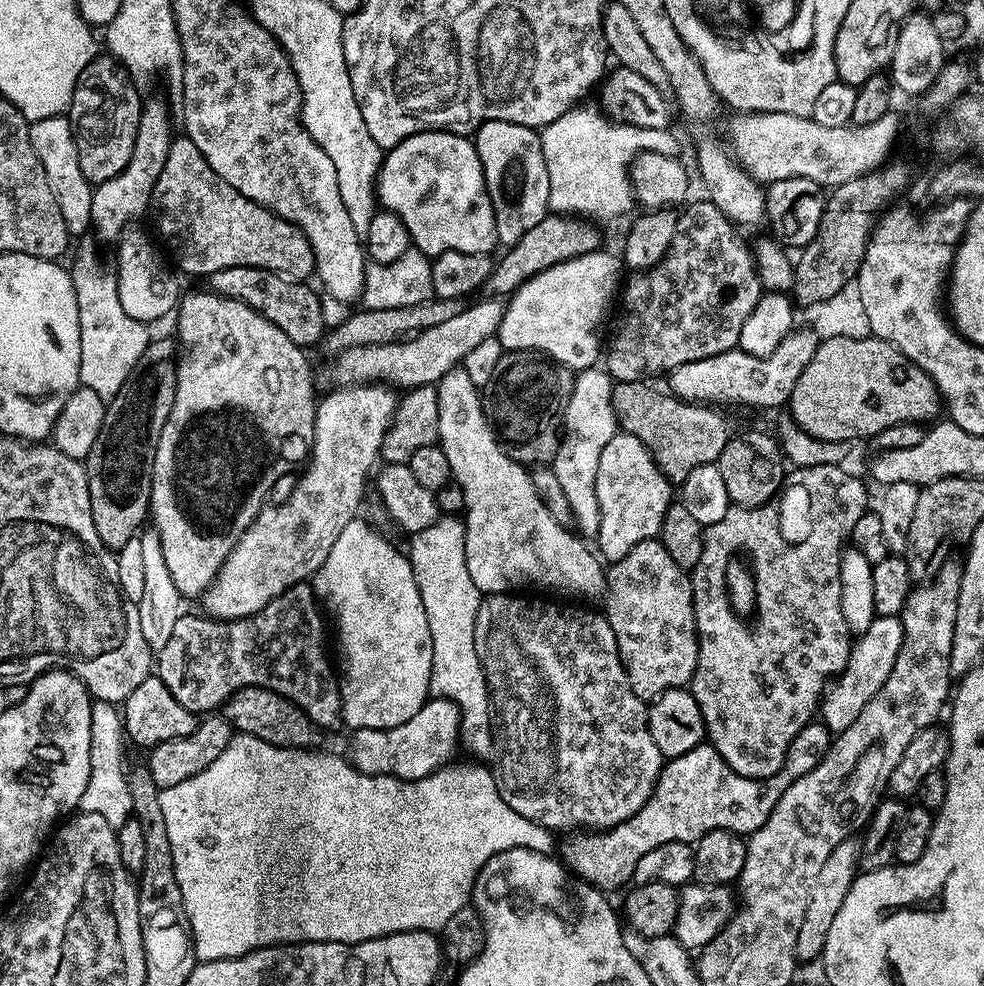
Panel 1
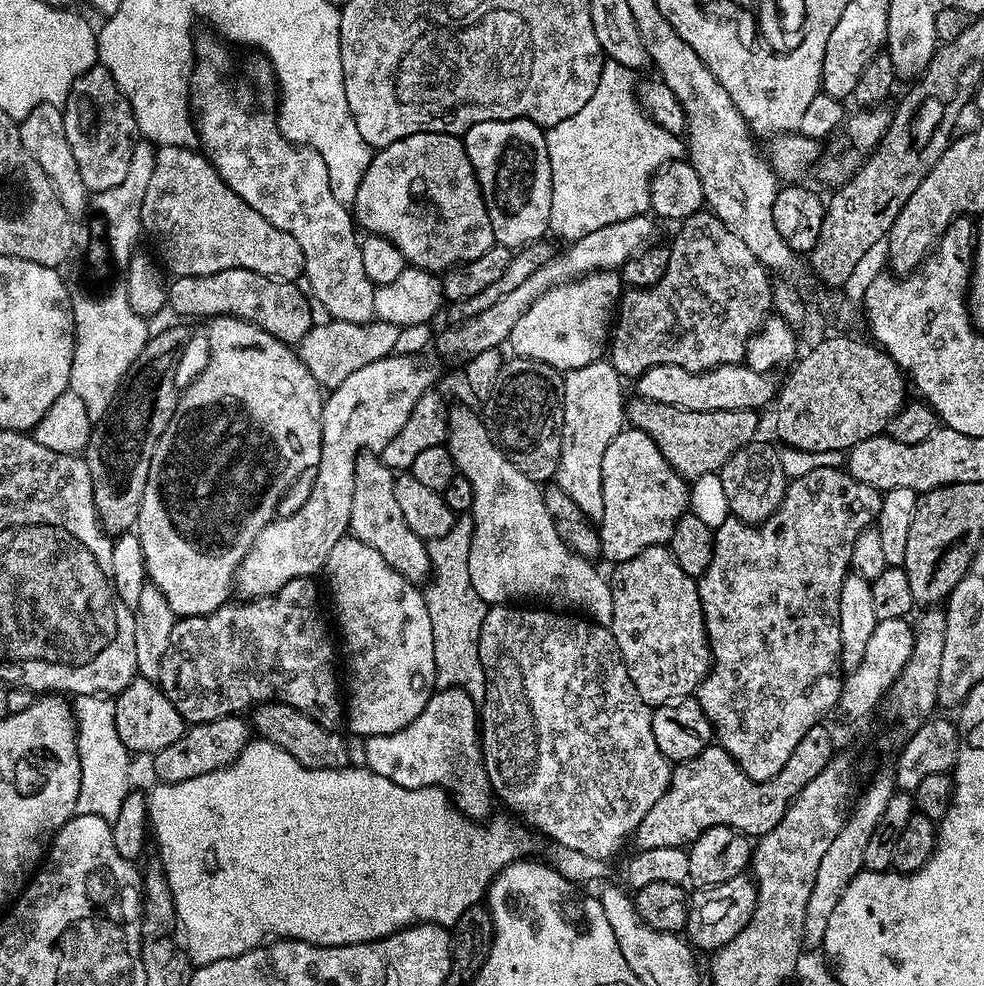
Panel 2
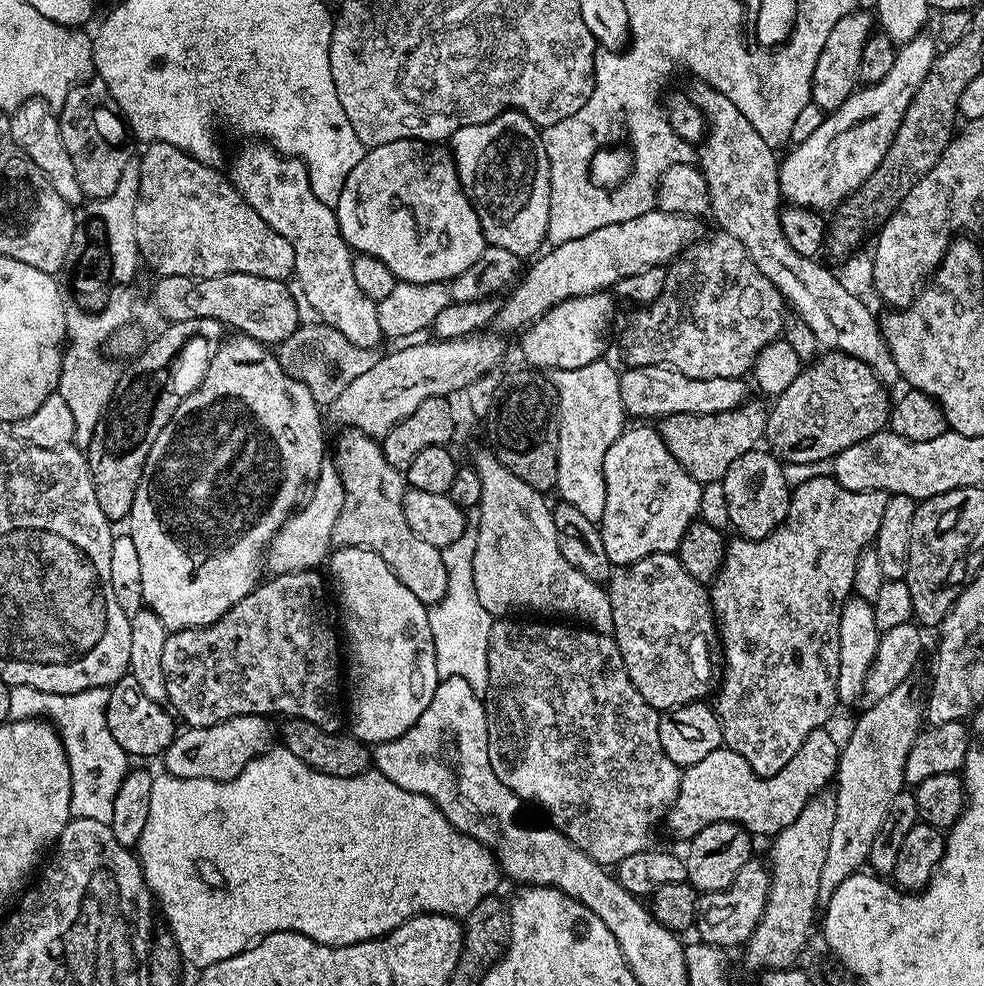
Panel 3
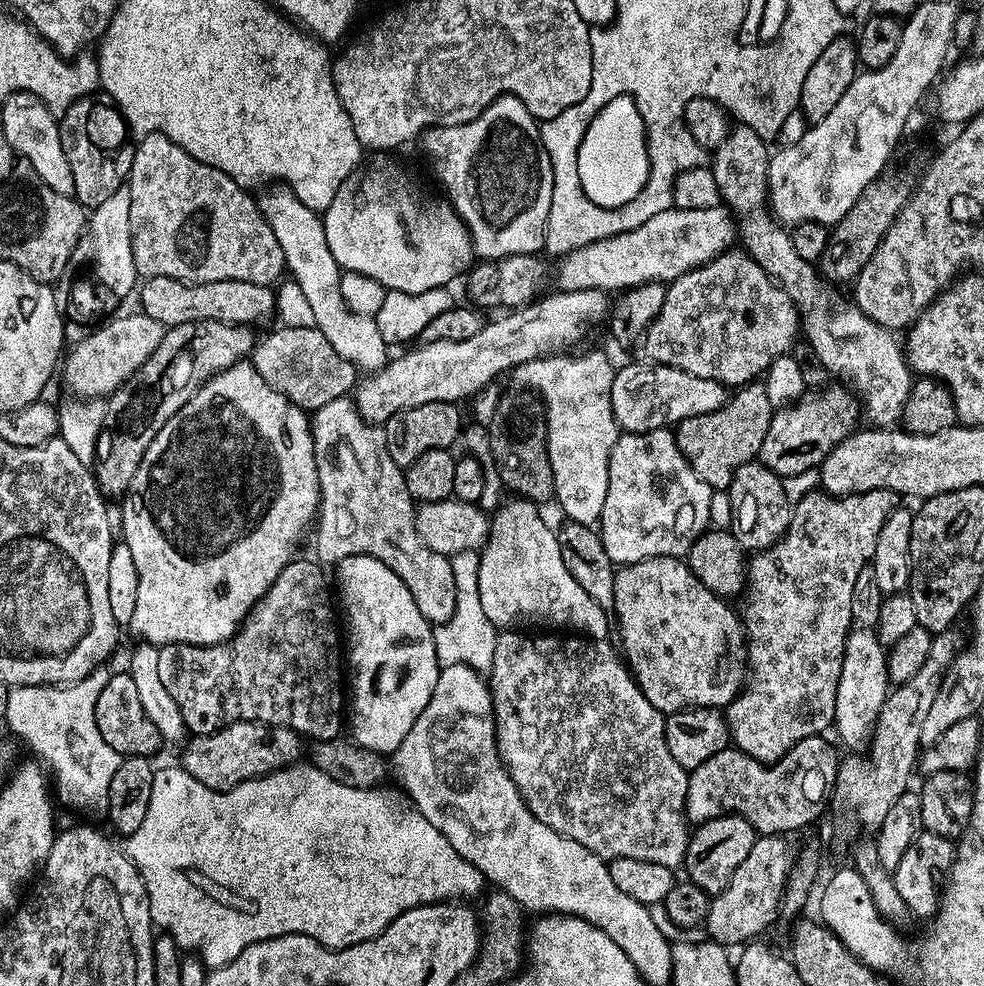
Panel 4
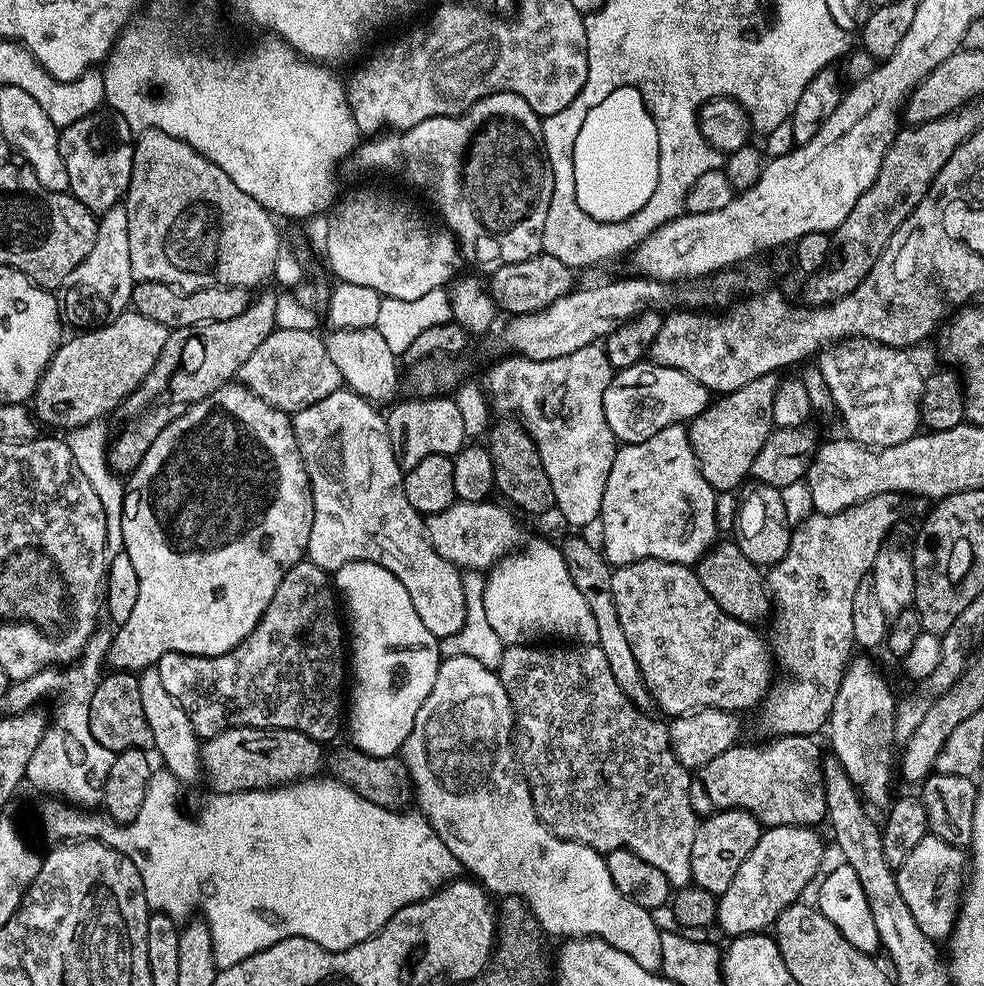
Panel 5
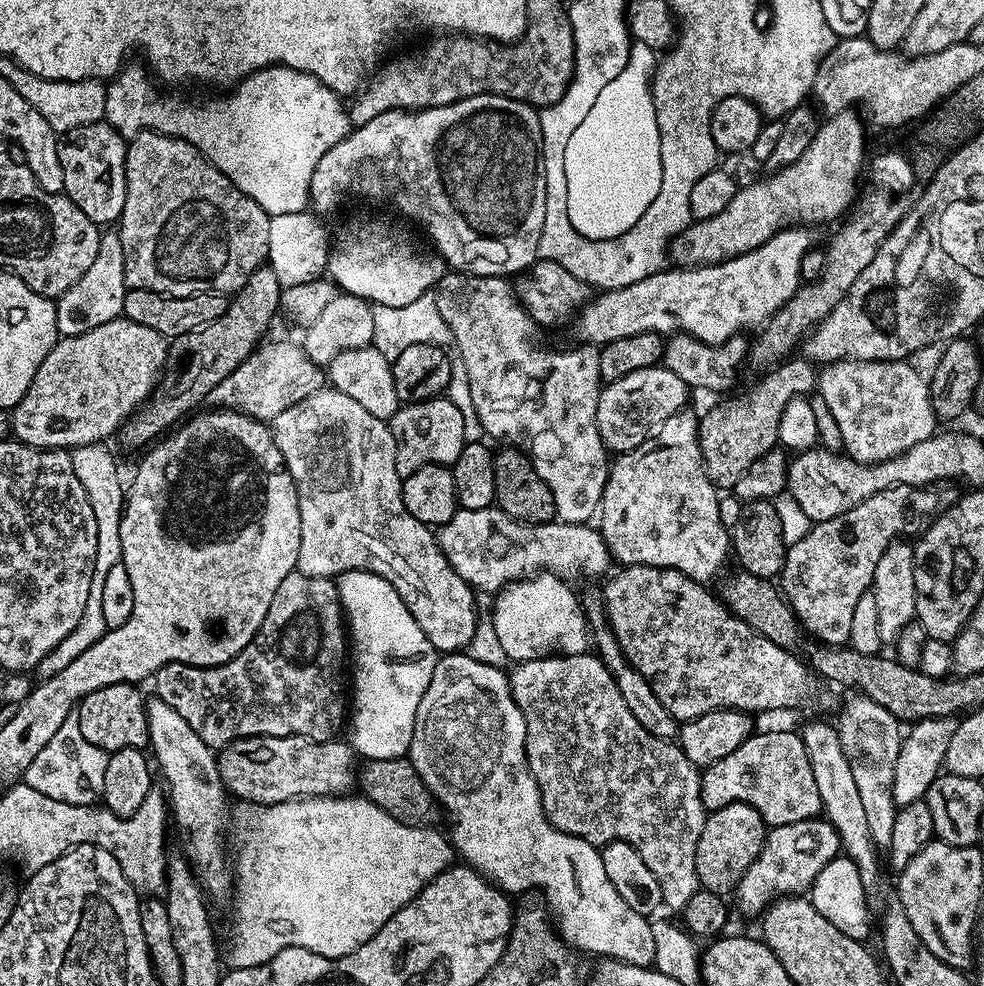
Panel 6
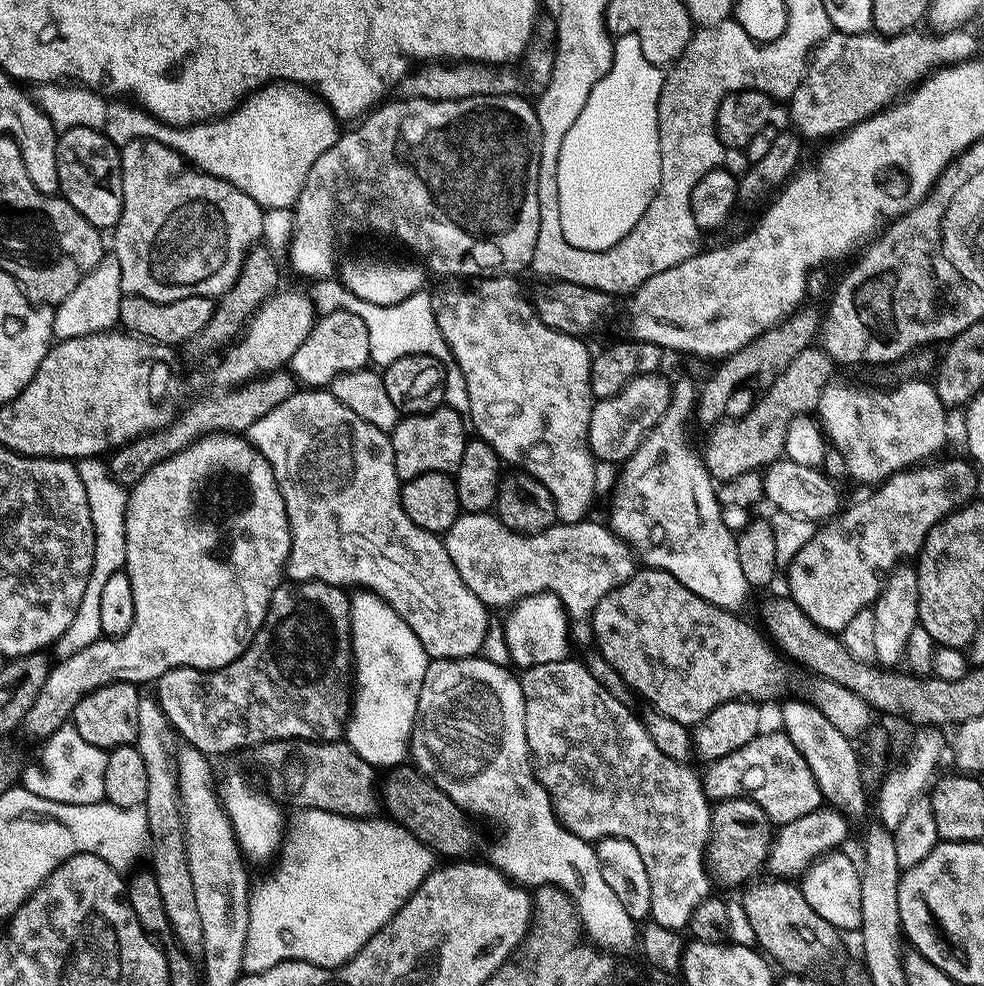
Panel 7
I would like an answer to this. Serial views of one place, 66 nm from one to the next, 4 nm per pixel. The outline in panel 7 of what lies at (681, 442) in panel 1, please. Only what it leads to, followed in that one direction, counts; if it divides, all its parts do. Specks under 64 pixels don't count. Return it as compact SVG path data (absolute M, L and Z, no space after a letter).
M823 347L802 350L783 374L756 401L744 416L729 418L713 427L708 445L702 448L704 465L713 481L733 480L747 472L767 469L769 464L784 456L784 443L790 422L799 416L815 413L820 407L820 395L827 384L833 383L834 362Z

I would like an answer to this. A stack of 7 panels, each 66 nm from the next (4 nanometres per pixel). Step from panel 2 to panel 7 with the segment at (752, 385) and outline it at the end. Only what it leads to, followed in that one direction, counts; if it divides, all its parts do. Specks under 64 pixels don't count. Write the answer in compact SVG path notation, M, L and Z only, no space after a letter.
M660 374L639 376L618 394L593 403L588 427L588 447L592 449L592 455L597 461L623 462L630 459L649 430L660 421L662 414L666 414L666 406L670 406L672 398L672 384L662 377Z

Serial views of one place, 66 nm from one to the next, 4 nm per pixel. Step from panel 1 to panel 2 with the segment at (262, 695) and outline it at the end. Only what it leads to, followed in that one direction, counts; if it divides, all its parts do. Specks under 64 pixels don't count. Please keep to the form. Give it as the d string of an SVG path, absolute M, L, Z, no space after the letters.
M268 700L257 705L251 712L250 724L259 739L269 740L274 746L286 750L290 758L294 758L307 768L346 768L349 767L348 744L339 735L339 731L324 728L314 718L302 714L302 710L294 710L294 706L283 704L277 700Z

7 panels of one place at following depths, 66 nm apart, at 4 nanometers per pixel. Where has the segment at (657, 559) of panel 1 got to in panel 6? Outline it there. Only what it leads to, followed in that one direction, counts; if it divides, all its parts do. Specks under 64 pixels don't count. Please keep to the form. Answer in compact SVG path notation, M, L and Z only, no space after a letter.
M630 564L619 570L621 572L602 588L608 621L626 658L638 674L650 682L650 690L654 690L658 702L666 706L677 722L693 720L719 708L733 708L749 714L796 707L817 708L820 712L837 711L838 699L831 692L833 689L797 653L784 651L770 642L770 638L746 626L746 622L729 612L713 593L712 597L701 581L691 580L673 568L645 564Z

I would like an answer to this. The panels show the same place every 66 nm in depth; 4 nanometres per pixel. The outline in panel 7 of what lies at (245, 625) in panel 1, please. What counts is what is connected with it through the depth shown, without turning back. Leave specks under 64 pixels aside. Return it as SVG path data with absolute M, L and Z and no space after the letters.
M306 580L300 583L281 582L274 590L270 598L268 613L264 619L264 625L256 631L256 637L250 642L247 650L234 662L230 662L221 668L205 670L202 668L171 668L155 681L154 697L164 711L173 731L185 739L184 742L191 748L196 748L209 758L224 756L227 752L236 752L239 748L252 750L259 744L271 740L318 740L321 742L336 742L345 735L350 705L354 699L354 661L352 659L352 619L350 618L350 596L345 589L335 584L323 584L320 580Z

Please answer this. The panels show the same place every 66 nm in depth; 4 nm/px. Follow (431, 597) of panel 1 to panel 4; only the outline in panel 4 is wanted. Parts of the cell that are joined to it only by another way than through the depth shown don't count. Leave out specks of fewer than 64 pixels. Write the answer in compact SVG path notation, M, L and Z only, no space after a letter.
M462 550L450 559L454 570L456 601L454 614L450 614L448 621L433 627L432 637L436 657L442 666L470 666L478 673L491 673L498 629L490 622L490 618L486 618L486 613L482 611L482 598L478 598L479 551Z

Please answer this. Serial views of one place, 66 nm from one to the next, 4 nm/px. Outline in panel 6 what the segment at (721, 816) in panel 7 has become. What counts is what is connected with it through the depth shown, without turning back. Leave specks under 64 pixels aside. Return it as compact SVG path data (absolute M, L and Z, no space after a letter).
M731 804L708 812L704 817L702 834L698 834L698 850L694 858L701 889L723 897L735 893L742 874L746 874L746 870L750 870L750 862L758 858L765 835L764 819L754 806Z

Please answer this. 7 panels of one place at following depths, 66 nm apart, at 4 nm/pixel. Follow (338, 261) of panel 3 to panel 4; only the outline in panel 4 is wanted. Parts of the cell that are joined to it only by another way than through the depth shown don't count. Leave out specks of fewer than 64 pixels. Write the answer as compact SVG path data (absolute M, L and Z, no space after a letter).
M272 187L276 188L270 189L264 197L259 197L260 212L266 218L270 230L274 230L278 246L282 246L284 263L291 279L302 288L306 301L314 310L315 327L326 336L341 361L348 361L357 370L365 368L368 374L380 371L390 359L390 346L382 338L382 330L378 330L373 317L352 312L343 300L340 285L342 269L330 252L321 213L307 208L292 193L291 187Z

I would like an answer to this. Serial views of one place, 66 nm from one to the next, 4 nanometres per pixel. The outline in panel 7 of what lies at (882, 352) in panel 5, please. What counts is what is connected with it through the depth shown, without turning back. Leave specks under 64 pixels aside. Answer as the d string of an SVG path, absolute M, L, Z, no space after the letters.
M908 378L889 392L871 392L868 388L847 388L844 384L827 384L820 395L818 423L831 447L837 448L845 458L848 476L864 484L879 486L896 472L919 465L932 456L948 440L949 413L942 406L935 387L924 378Z

